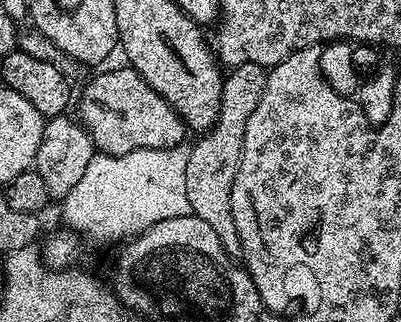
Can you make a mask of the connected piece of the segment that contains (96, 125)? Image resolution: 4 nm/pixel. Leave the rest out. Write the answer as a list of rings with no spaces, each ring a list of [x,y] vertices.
[[[128,65],[95,76],[81,93],[77,117],[102,155],[125,156],[141,148],[171,148],[184,142],[187,128],[178,114]]]

